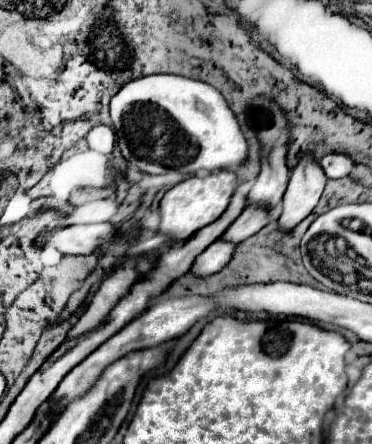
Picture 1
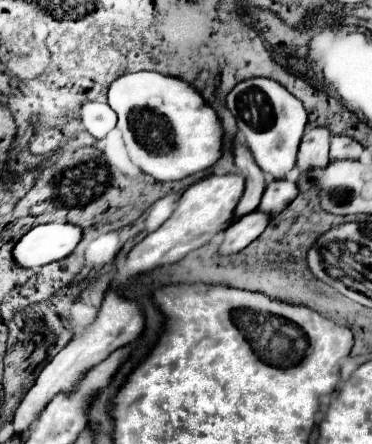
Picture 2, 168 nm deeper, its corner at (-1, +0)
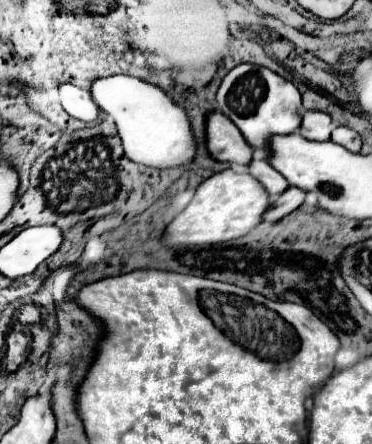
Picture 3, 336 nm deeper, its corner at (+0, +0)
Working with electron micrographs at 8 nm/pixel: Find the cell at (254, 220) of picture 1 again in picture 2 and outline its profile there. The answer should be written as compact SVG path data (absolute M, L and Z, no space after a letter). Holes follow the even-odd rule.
M290 179L268 181L266 191L262 195L262 201L258 205L258 211L278 215L280 211L284 211L294 201L296 195L298 195L298 187L294 181L290 181Z

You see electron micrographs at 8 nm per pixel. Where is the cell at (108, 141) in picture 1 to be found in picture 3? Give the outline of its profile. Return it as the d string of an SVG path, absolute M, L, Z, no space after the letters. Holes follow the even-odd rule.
M65 83L65 85L59 87L59 95L61 95L63 109L71 117L75 117L79 121L85 121L85 123L93 123L93 121L99 119L101 109L95 105L95 101L93 101L93 97L87 89Z

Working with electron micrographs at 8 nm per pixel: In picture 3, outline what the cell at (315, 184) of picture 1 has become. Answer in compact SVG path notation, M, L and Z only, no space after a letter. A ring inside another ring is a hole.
M305 111L299 133L309 141L329 141L331 139L331 117L323 111Z

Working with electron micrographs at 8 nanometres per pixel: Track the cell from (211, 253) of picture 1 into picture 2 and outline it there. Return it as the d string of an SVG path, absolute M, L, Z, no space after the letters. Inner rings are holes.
M258 209L254 213L248 213L248 215L236 219L224 231L224 241L220 245L220 253L228 255L228 253L242 251L248 243L252 243L256 237L260 237L260 233L264 233L264 229L268 227L268 223L272 219L274 219L274 215L262 213Z

